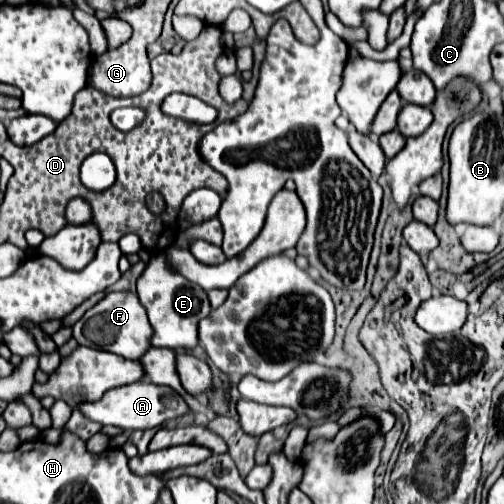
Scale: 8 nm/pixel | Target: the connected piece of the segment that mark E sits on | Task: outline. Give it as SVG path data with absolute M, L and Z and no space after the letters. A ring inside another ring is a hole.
M166 251L154 253L144 273L138 277L138 299L148 311L148 319L154 327L154 347L194 349L198 345L198 321L212 311L208 295L202 287L196 287L196 283L184 279L178 271L168 267Z

